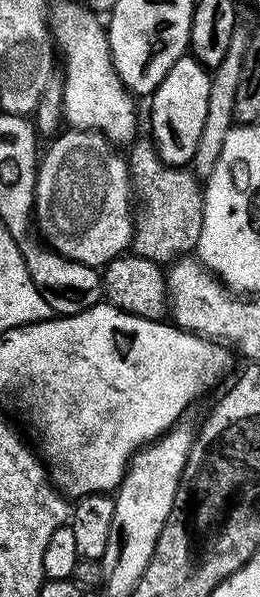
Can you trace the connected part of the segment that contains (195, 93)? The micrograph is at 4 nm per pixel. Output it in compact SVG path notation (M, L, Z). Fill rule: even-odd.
M190 54L179 56L177 62L164 74L160 86L149 97L150 131L148 136L154 143L163 163L174 169L189 165L196 154L197 142L208 114L211 73Z

